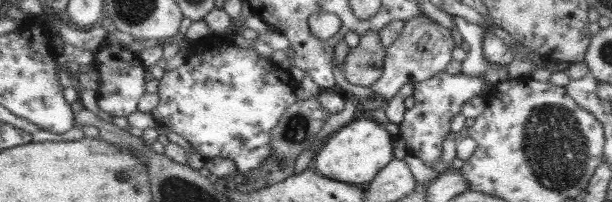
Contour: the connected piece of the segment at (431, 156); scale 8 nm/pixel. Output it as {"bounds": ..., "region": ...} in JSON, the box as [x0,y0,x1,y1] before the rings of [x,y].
{"bounds":[399,70,492,167],"region":[[[446,70],[435,76],[412,85],[414,87],[414,107],[407,109],[403,120],[399,123],[401,137],[406,141],[407,151],[410,155],[422,159],[425,165],[432,167],[437,164],[442,155],[442,142],[444,137],[451,137],[450,119],[457,113],[461,113],[461,107],[473,97],[486,98],[492,89],[492,84],[483,79],[476,79],[468,75],[452,74]]]}

